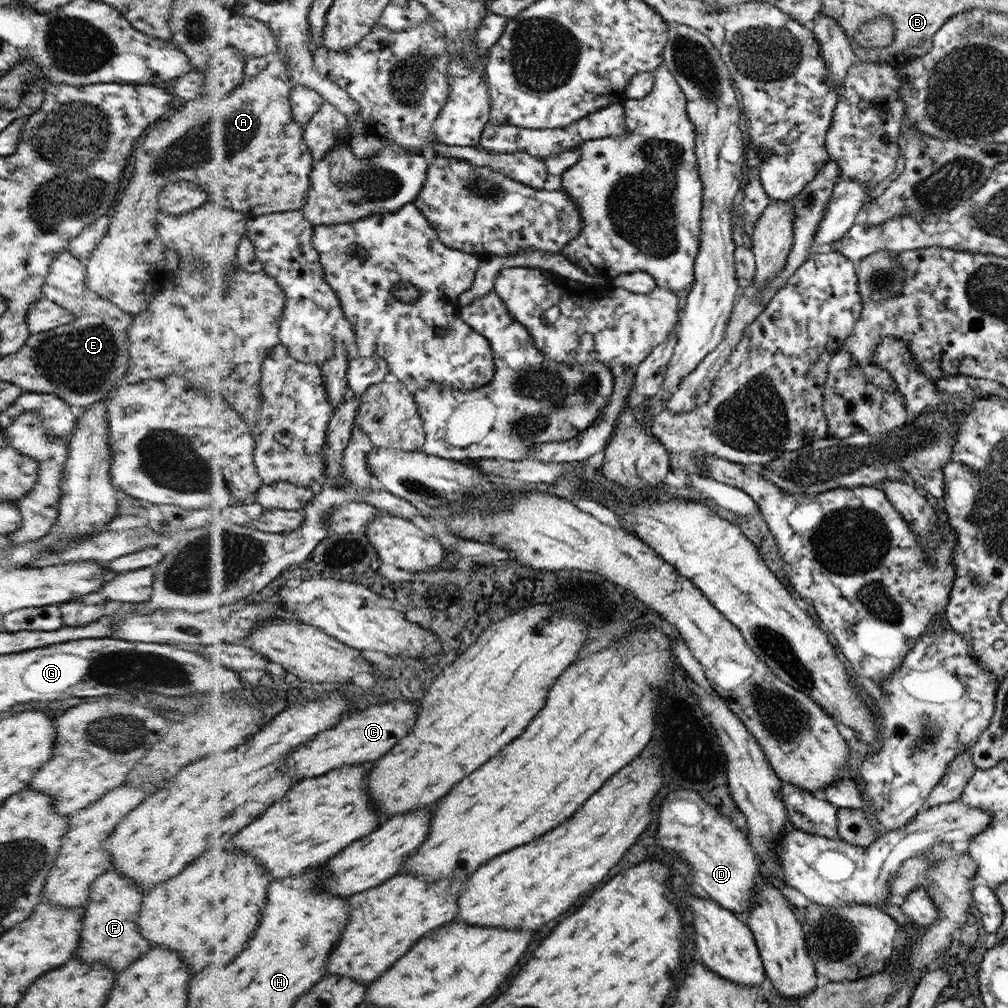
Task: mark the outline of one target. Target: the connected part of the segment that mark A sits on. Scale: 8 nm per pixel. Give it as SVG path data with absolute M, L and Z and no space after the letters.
M278 51L266 69L248 77L238 90L228 96L196 97L184 101L179 110L170 112L146 131L133 153L133 177L121 200L113 207L108 232L85 262L86 283L94 294L135 315L147 310L164 286L173 282L174 273L166 269L165 246L158 238L156 226L159 211L157 200L163 189L162 172L166 178L174 176L177 180L200 185L209 203L222 203L252 217L304 209L312 188L315 155L308 144L304 125L294 117L292 96L296 88L296 81L290 75L290 57L286 51Z

